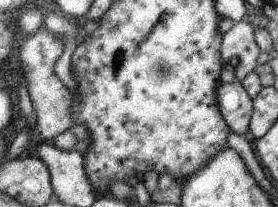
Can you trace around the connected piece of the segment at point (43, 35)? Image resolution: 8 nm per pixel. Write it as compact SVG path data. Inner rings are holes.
M42 27L37 32L34 32L32 37L28 37L22 45L17 45L19 48L19 64L22 65L22 74L24 80L28 84L29 95L33 102L33 108L37 112L37 129L42 138L51 140L62 132L66 132L73 124L72 120L72 104L73 96L70 90L60 81L54 73L54 64L60 58L63 52L62 37L58 36Z

